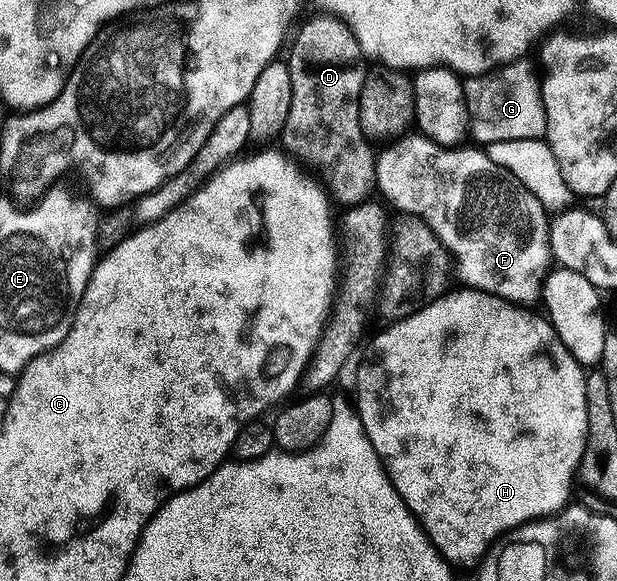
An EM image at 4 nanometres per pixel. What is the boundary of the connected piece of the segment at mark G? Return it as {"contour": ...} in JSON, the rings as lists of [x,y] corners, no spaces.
{"contour":[[[524,59],[514,60],[512,64],[503,64],[492,72],[484,72],[482,76],[471,76],[464,81],[465,114],[467,132],[474,136],[478,145],[507,142],[508,140],[540,140],[545,134],[545,111],[541,102],[541,85],[539,76],[525,65]]]}

